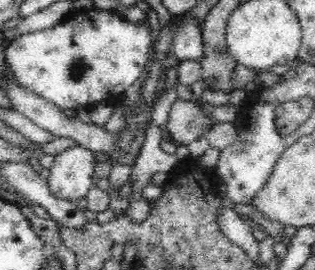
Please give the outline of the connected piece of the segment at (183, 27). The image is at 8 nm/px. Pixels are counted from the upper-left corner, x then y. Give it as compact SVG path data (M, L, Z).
M181 16L175 33L172 48L179 62L201 60L204 57L204 38L202 22Z

